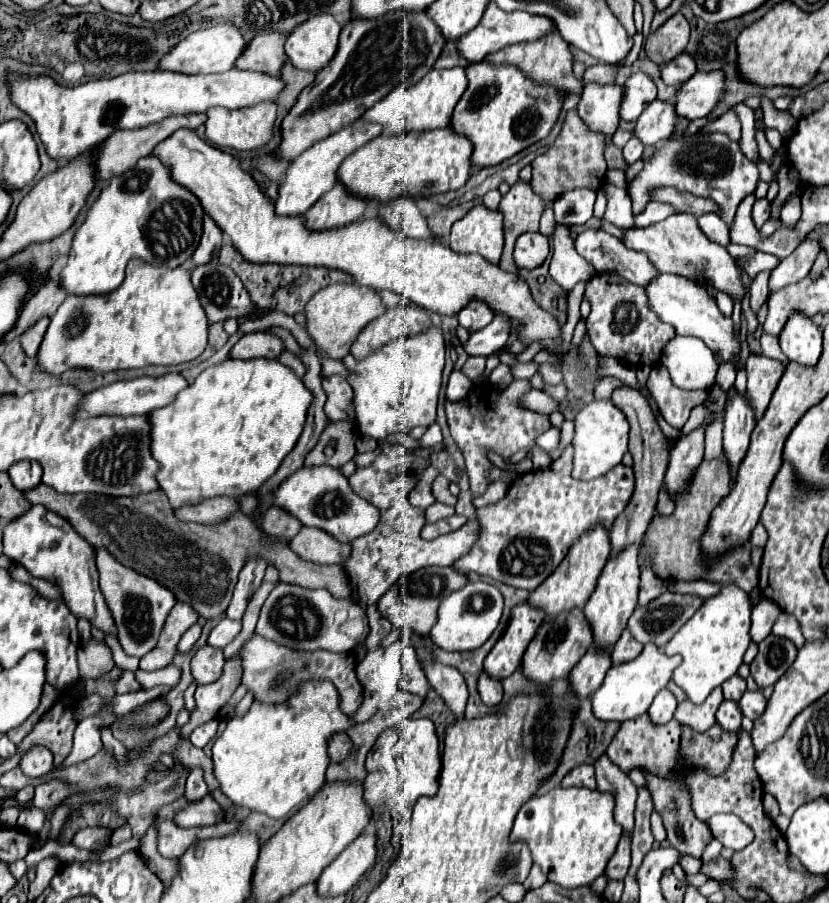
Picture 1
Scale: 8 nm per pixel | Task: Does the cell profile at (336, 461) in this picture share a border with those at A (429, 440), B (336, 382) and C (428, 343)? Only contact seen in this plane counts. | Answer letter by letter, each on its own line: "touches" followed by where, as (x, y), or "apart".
A: apart
B: touches (341, 420)
C: touches (356, 427)

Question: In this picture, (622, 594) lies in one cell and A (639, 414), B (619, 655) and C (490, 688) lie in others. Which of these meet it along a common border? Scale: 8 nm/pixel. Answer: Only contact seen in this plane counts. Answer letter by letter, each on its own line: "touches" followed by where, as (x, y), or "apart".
A: touches (625, 546)
B: touches (619, 636)
C: apart

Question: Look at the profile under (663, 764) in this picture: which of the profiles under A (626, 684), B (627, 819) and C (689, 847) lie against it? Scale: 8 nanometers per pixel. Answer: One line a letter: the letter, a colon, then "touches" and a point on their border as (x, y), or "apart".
A: touches (633, 718)
B: touches (614, 765)
C: touches (660, 777)

